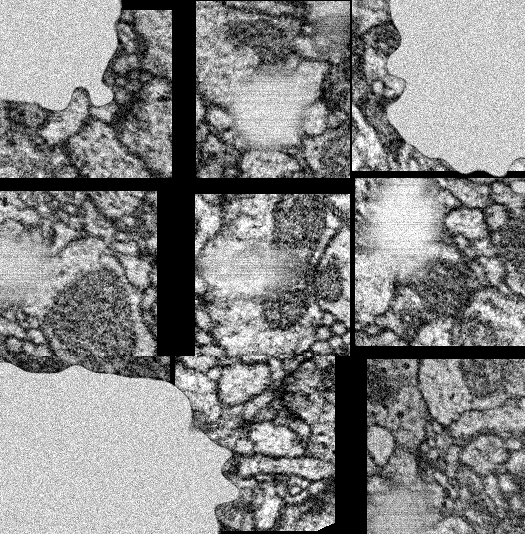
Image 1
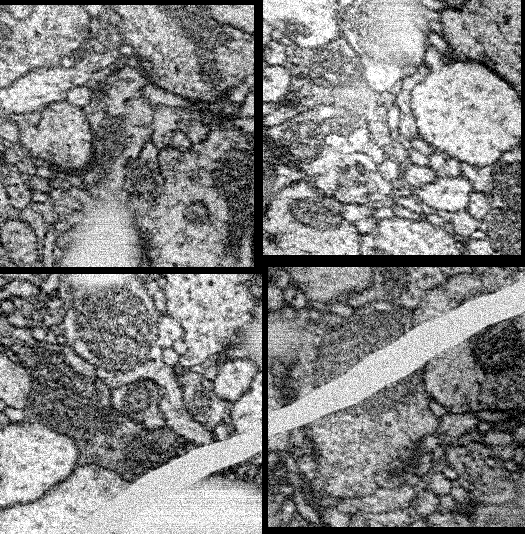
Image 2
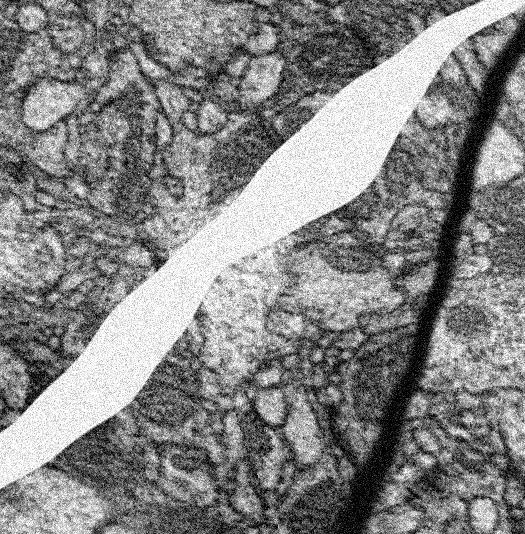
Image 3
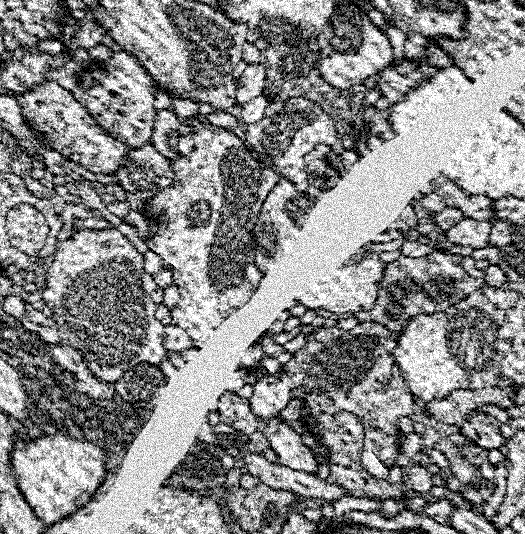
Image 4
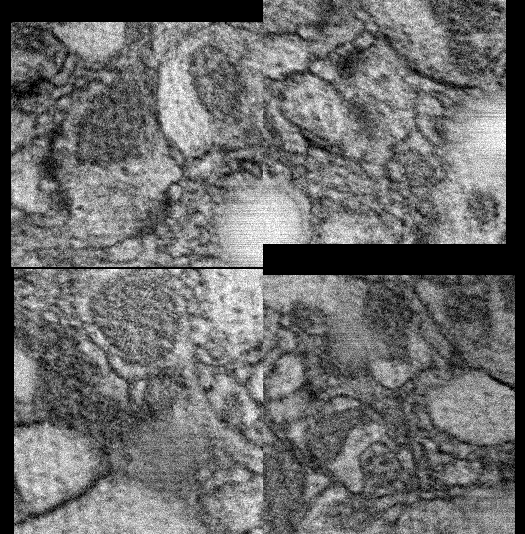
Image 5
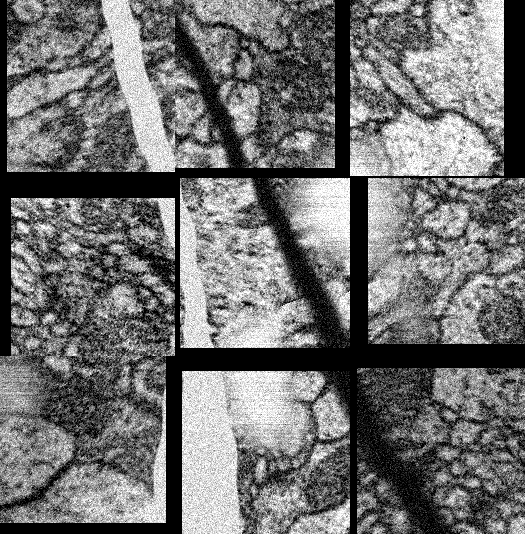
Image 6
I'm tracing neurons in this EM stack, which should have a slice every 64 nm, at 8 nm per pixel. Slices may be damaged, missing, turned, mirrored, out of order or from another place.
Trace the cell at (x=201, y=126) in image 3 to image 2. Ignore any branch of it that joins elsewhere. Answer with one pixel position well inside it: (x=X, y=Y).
(x=197, y=132)

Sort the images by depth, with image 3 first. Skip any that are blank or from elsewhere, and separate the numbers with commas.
3, 6, 2, 5, 4, 1

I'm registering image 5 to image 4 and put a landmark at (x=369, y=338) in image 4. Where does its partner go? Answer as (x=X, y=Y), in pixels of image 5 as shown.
(x=132, y=96)

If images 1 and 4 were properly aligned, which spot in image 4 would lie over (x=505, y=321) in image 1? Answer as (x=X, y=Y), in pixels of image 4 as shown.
(x=505, y=319)

